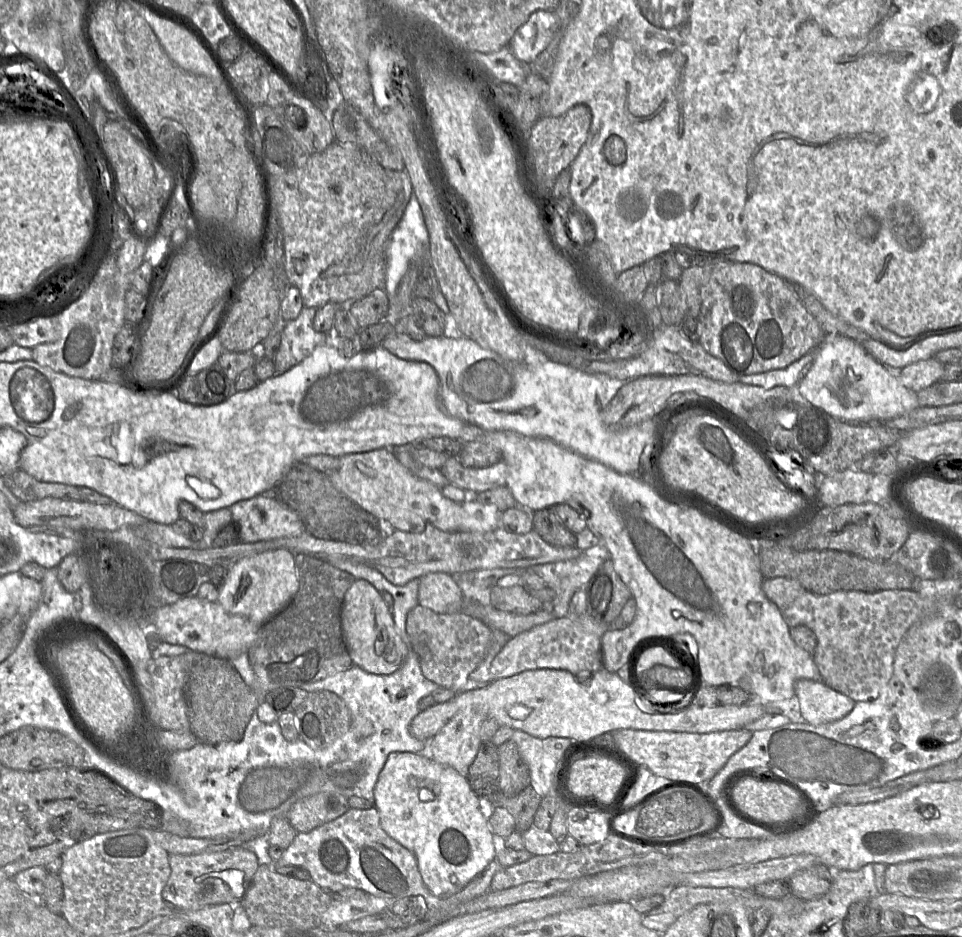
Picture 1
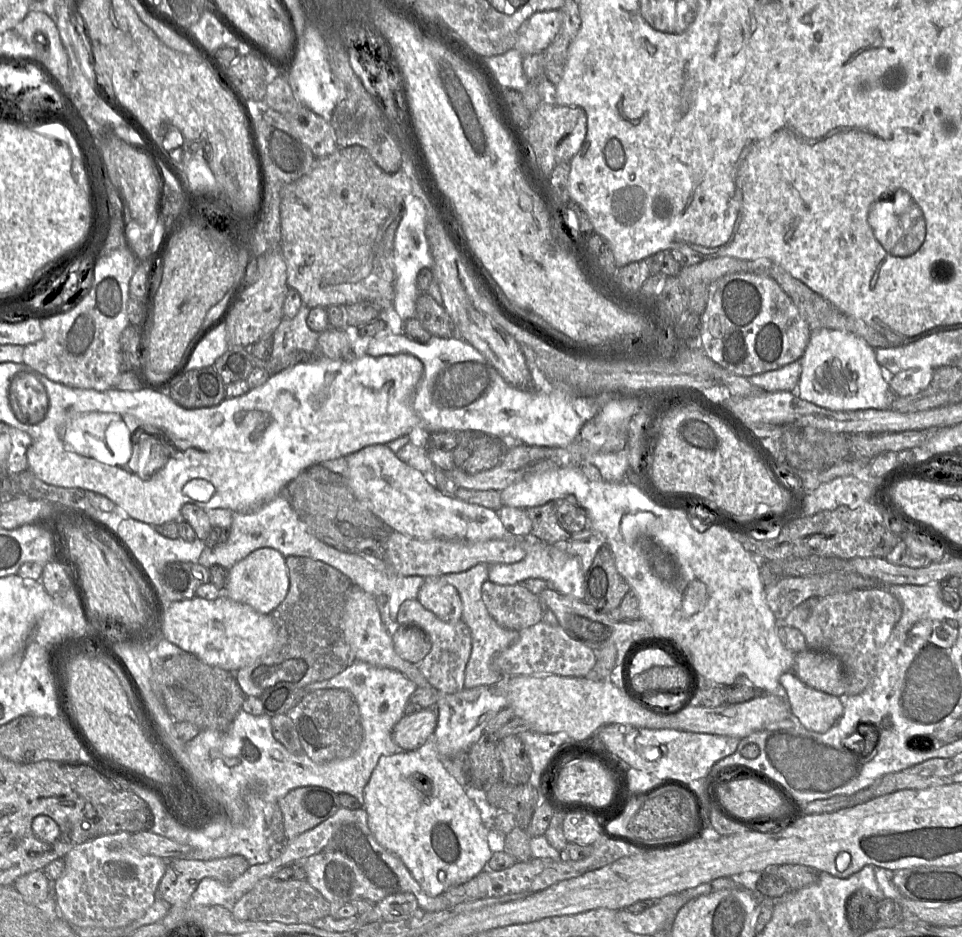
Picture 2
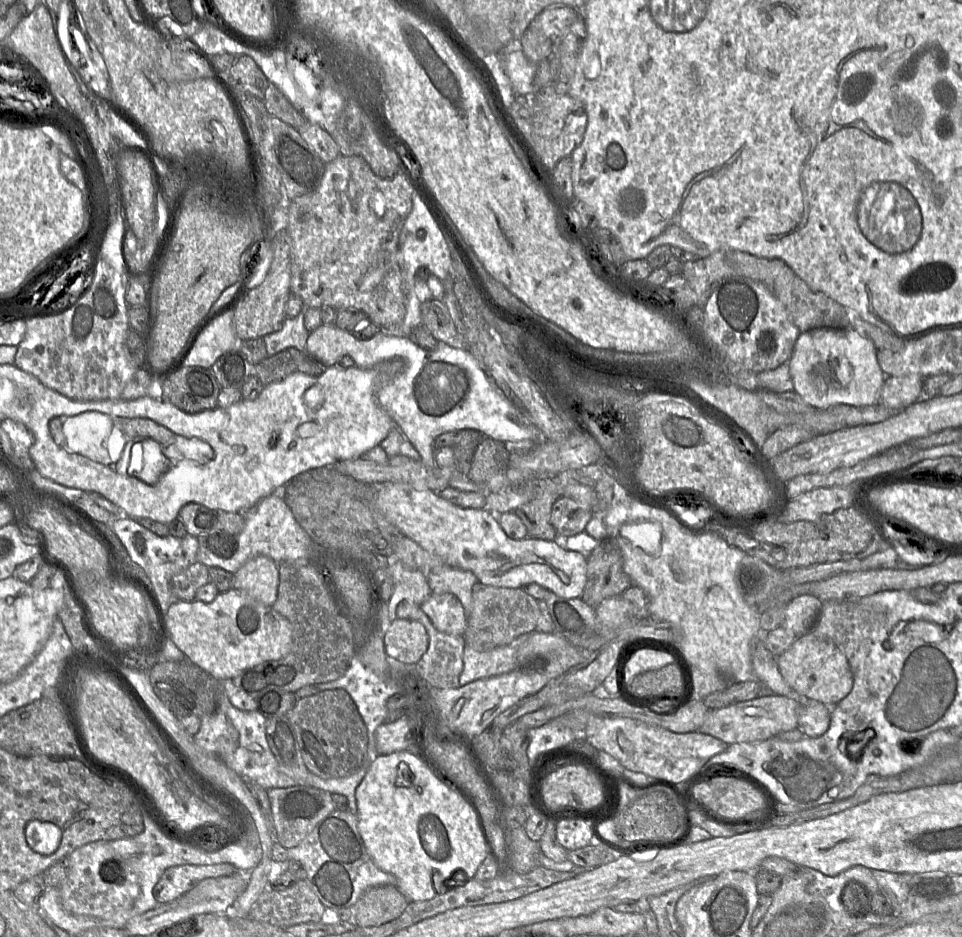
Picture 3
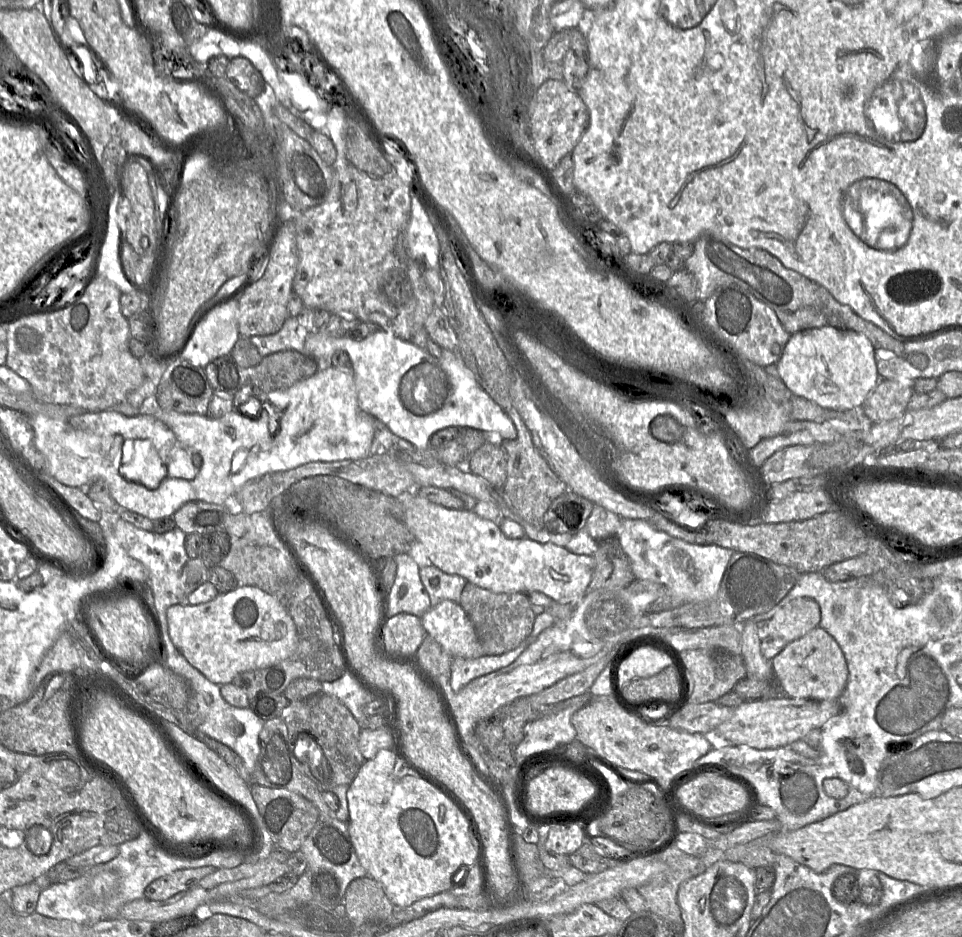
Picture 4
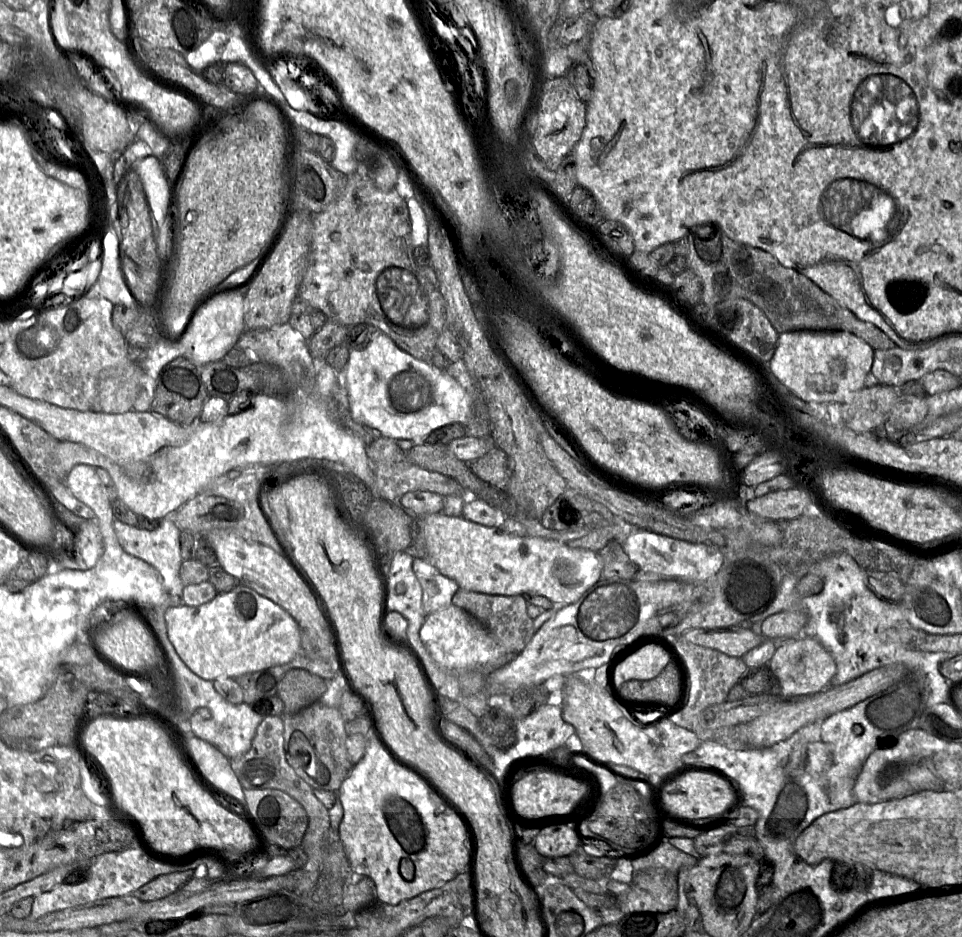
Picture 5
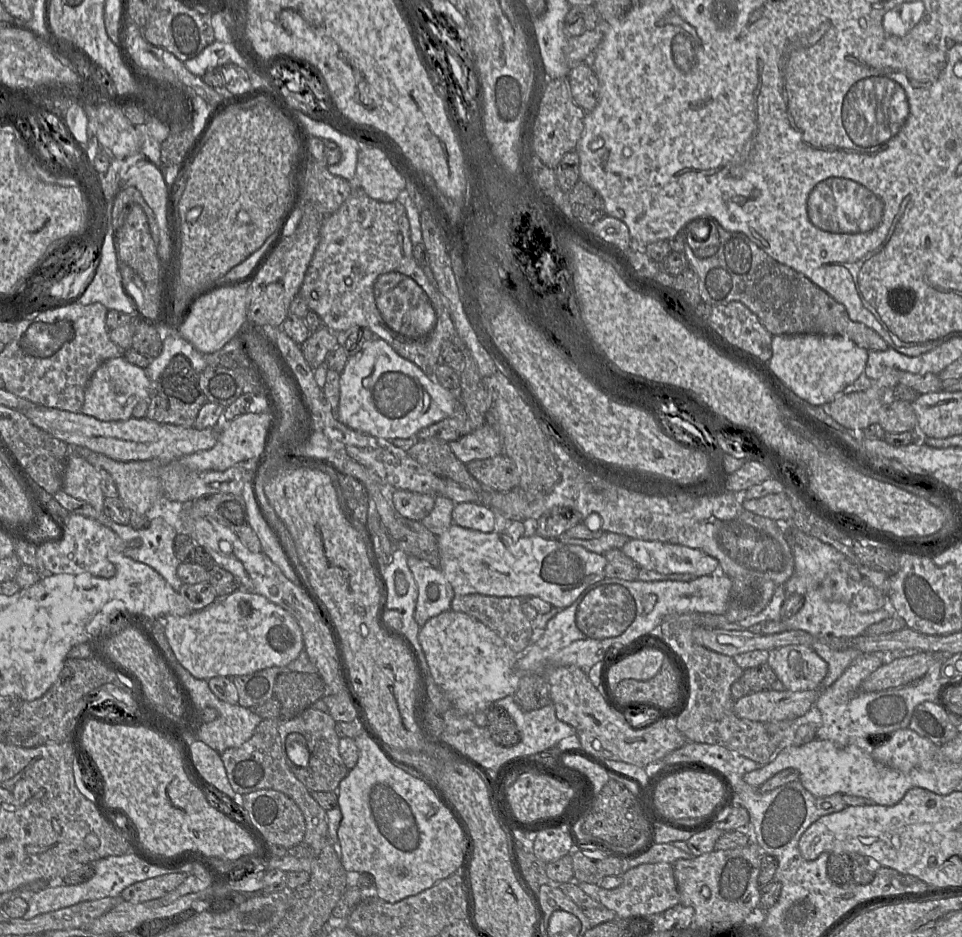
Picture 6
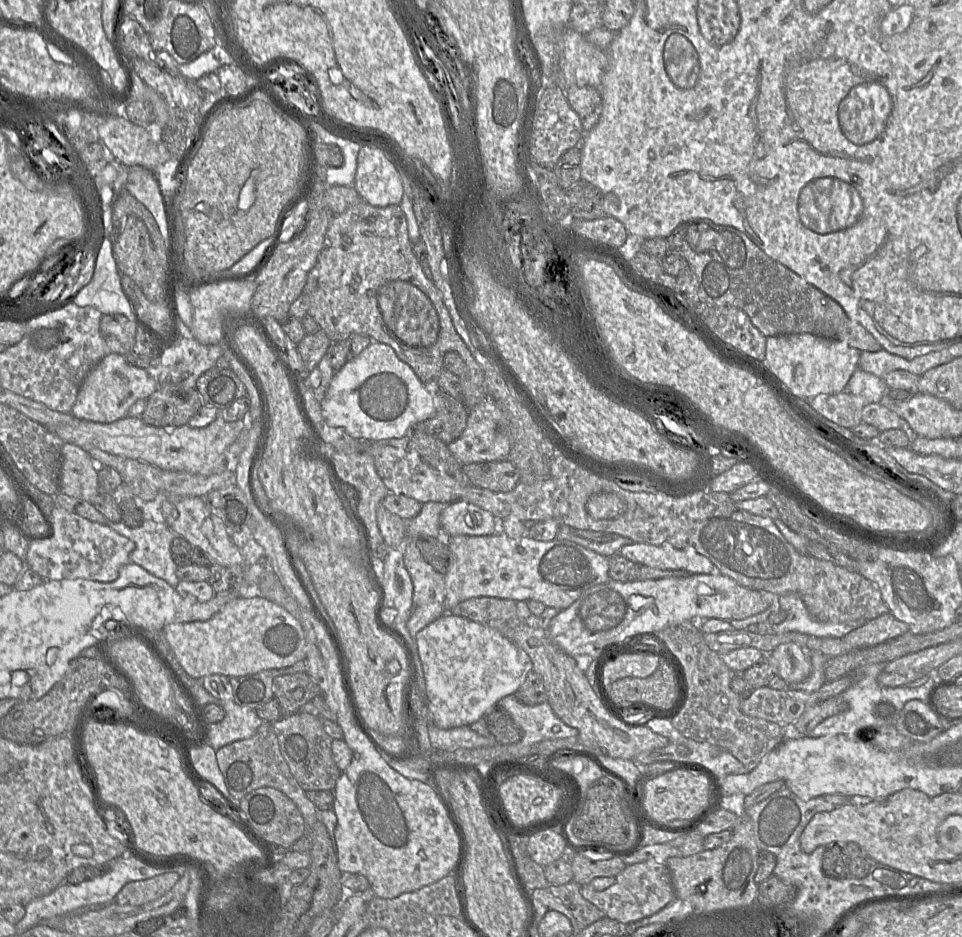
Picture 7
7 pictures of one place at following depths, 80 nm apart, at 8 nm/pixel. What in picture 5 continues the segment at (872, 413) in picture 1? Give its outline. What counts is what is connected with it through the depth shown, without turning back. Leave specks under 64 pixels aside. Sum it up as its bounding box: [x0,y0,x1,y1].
[766,331,874,403]

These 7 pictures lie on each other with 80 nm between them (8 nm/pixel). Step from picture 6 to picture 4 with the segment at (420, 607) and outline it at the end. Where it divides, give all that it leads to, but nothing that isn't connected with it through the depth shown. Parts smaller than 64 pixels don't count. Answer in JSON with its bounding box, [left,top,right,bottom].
[419,565,468,606]

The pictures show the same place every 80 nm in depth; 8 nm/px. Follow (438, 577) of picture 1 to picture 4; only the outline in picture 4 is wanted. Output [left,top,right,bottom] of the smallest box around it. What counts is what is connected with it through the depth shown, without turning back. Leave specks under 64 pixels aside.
[421,600,484,656]

